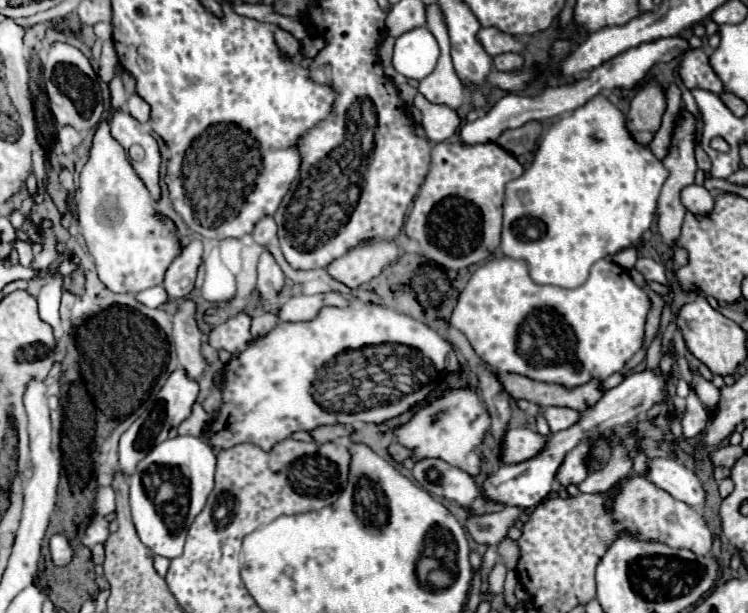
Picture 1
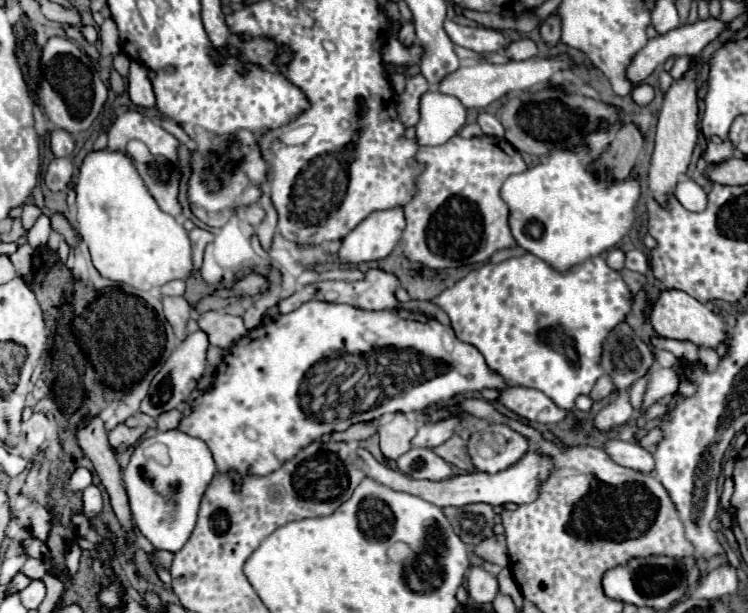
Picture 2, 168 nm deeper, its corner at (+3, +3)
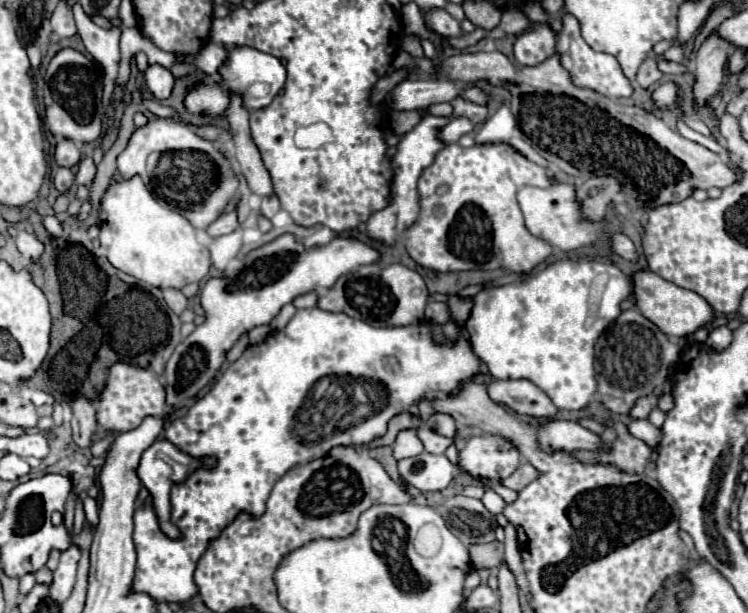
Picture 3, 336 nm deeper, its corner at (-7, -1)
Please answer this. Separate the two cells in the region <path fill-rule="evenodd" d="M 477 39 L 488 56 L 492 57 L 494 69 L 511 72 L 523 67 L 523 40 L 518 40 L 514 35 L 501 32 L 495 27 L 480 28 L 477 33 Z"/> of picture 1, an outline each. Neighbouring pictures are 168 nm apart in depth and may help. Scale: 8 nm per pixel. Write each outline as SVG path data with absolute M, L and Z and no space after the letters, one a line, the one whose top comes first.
M482 27L478 30L477 39L489 57L499 56L508 52L522 53L523 40L518 40L512 34L501 32L495 27Z
M508 52L492 57L493 68L502 72L511 72L512 70L521 69L523 64L524 56L522 56L522 53Z

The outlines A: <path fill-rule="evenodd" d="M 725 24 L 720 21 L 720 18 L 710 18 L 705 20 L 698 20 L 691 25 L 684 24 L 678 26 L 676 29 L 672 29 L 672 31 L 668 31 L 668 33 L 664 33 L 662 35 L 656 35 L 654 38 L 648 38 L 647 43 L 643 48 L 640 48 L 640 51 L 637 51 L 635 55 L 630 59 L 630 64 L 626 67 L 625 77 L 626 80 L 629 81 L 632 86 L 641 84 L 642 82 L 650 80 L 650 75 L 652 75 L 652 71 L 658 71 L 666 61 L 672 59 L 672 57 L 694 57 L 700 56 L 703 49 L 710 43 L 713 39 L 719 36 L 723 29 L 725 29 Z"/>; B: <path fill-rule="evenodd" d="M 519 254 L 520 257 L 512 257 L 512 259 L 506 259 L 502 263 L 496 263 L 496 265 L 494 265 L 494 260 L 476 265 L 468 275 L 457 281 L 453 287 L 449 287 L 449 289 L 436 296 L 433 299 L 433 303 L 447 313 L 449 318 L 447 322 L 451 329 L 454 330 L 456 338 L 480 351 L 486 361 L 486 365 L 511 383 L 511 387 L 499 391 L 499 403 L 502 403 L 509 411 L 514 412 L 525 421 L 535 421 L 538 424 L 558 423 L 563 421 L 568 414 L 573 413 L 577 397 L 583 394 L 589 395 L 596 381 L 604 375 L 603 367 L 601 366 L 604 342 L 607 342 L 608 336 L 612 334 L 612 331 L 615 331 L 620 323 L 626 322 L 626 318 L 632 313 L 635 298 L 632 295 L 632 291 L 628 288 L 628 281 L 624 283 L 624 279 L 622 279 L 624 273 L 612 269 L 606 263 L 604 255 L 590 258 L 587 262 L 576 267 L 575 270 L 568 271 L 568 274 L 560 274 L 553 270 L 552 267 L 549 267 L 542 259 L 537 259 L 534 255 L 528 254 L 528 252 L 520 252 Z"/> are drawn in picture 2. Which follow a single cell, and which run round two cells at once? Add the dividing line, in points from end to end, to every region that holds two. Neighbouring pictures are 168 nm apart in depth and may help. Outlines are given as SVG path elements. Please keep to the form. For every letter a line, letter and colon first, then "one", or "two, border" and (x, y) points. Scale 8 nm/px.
A: one
B: two, border (511, 386), (517, 384), (541, 390), (560, 407), (572, 411)

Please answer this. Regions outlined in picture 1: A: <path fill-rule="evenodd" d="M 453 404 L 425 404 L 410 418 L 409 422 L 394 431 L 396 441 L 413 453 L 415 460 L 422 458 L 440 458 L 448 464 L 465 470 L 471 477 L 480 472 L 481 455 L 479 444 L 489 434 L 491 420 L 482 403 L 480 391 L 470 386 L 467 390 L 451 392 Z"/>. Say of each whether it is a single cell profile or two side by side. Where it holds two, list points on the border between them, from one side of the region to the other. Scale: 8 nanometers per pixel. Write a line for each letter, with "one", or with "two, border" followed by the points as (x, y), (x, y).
A: one

